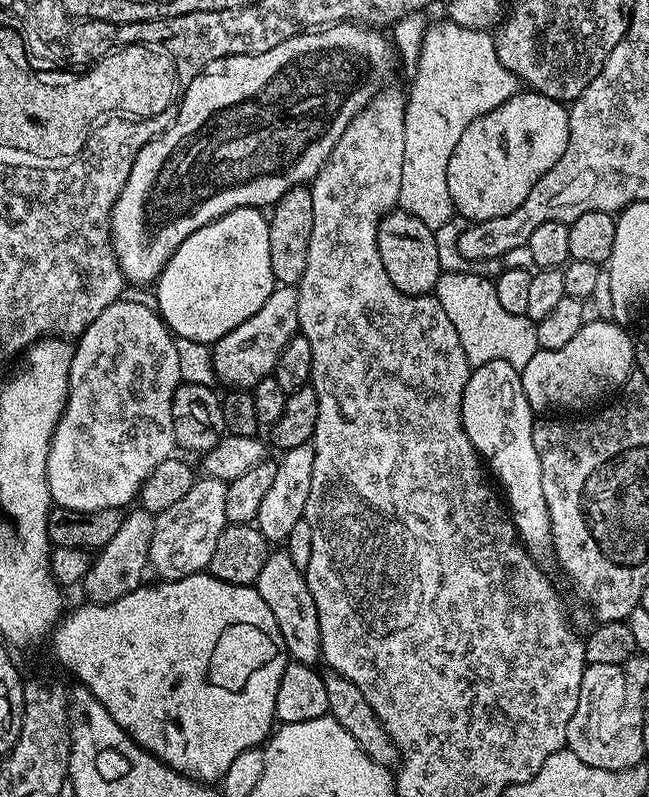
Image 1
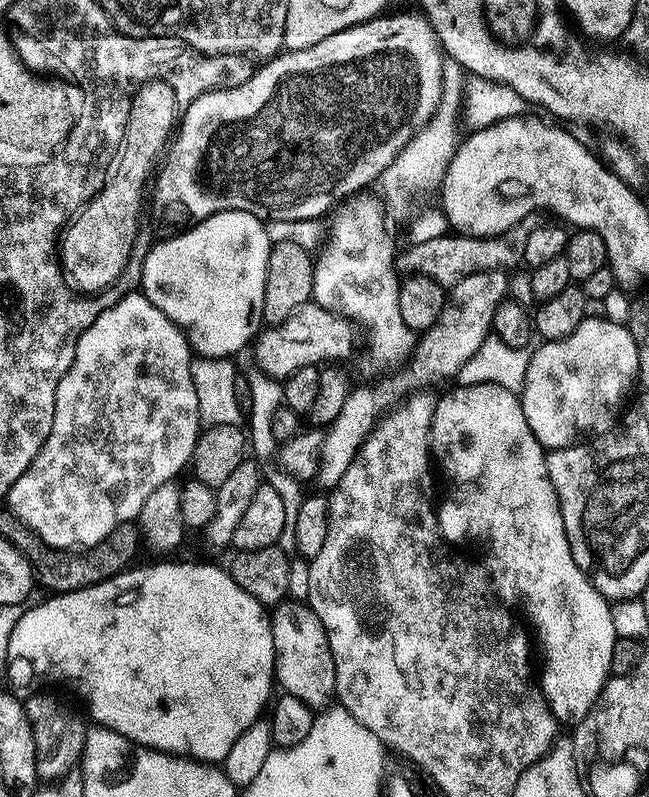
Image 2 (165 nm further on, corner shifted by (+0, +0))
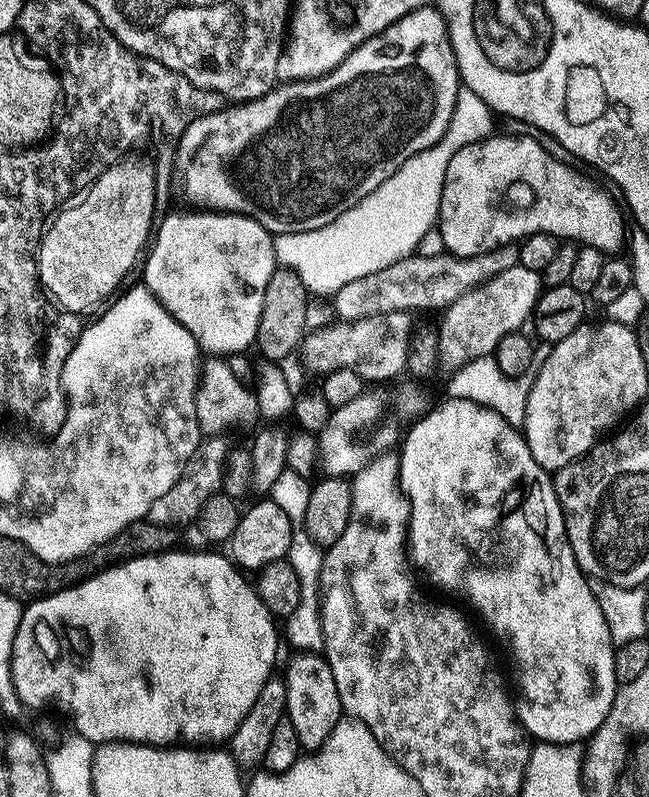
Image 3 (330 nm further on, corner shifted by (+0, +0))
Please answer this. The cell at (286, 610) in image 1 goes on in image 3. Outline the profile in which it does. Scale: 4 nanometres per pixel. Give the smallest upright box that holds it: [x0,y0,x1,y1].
[283,654,342,754]

